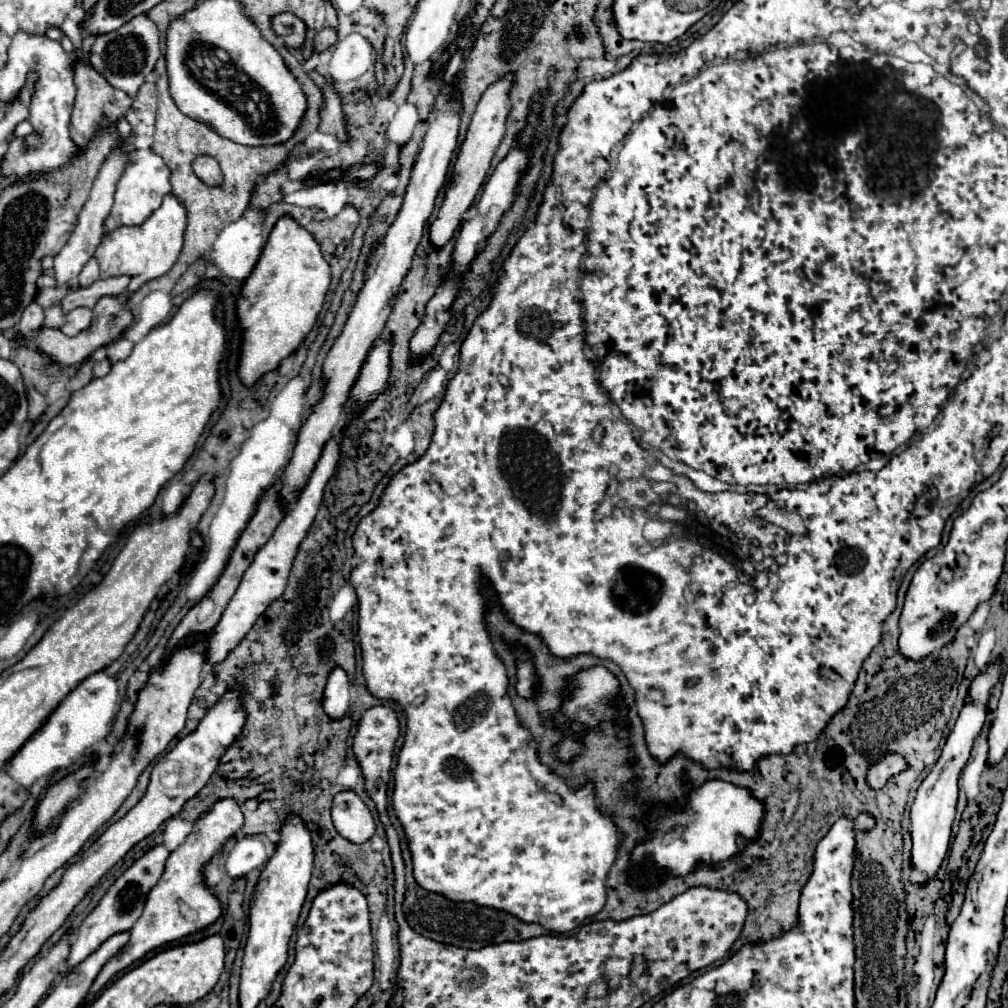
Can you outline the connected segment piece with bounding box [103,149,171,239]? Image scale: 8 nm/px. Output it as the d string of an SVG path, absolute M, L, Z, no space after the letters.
M151 149L145 151L135 151L131 155L131 163L127 165L123 177L117 183L117 191L115 191L115 203L111 213L107 215L107 219L103 221L103 239L107 235L111 235L115 229L119 229L121 225L133 227L133 225L141 225L163 201L163 197L171 191L171 183L169 183L169 169L167 165L161 161L161 157L157 157Z

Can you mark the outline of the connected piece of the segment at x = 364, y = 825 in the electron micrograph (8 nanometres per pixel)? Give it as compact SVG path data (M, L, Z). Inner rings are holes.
M341 791L333 797L331 817L339 835L353 843L365 843L375 833L375 821L367 805L353 791Z

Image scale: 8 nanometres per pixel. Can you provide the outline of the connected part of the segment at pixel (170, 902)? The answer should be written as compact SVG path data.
M223 797L223 799L215 801L215 805L209 807L195 821L195 825L193 825L191 833L187 835L185 843L181 843L169 855L167 867L165 867L165 871L161 875L161 881L149 891L143 915L131 927L131 939L129 939L129 943L119 951L119 955L115 955L113 959L109 959L103 965L103 969L99 971L99 975L95 977L91 989L89 989L87 997L85 997L85 999L89 999L89 1003L99 995L99 991L103 991L103 987L107 985L107 981L111 981L115 977L115 973L123 971L125 967L129 967L137 959L145 957L149 951L153 951L153 949L157 949L157 947L161 947L165 943L177 941L177 939L181 939L185 935L191 935L191 933L195 933L195 931L211 925L221 915L221 903L203 885L201 867L241 827L243 827L243 811L241 811L239 803L233 797Z

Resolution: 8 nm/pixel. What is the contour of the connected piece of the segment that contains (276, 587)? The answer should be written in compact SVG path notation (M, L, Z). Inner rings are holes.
M335 435L325 445L325 449L321 453L321 459L317 461L317 467L313 469L313 475L311 475L307 487L303 489L303 493L299 495L297 503L289 509L289 513L277 525L277 529L271 535L271 539L257 551L257 555L251 561L249 569L245 571L245 575L243 575L243 579L241 579L235 595L231 597L225 613L221 615L219 623L213 629L213 637L209 639L209 651L207 651L209 663L225 659L227 653L229 653L229 649L233 649L233 645L237 645L237 641L241 641L241 637L245 637L245 633L253 627L253 621L257 621L257 617L261 615L261 611L265 611L265 605L269 605L269 601L273 601L273 597L279 597L285 591L289 569L293 565L293 557L297 553L297 547L303 541L303 537L307 535L307 529L311 527L311 523L315 519L315 513L317 513L317 509L321 505L321 497L323 497L323 489L325 489L327 481L335 473L335 467L337 467L337 461L339 461L339 445L341 445L341 439L343 439L341 435Z

